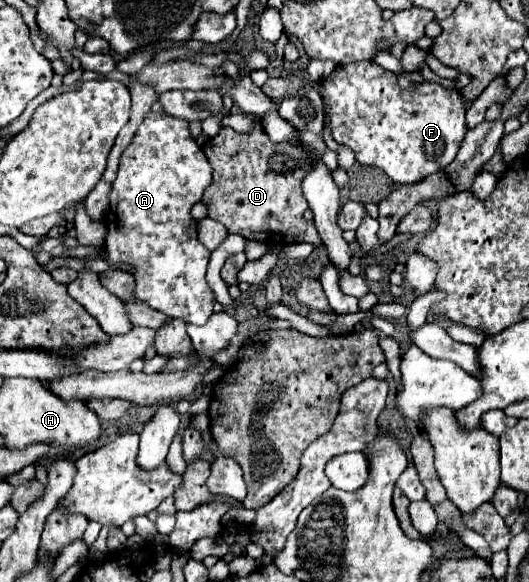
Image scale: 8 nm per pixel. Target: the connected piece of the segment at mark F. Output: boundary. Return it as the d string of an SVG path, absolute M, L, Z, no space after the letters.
M369 60L337 66L331 76L321 82L321 86L321 96L329 106L329 116L325 124L331 130L331 138L351 148L359 164L381 168L395 184L415 184L435 172L441 172L455 160L459 146L465 138L465 106L455 88L423 82L415 88L403 90L399 88L397 76L393 72L387 72Z

